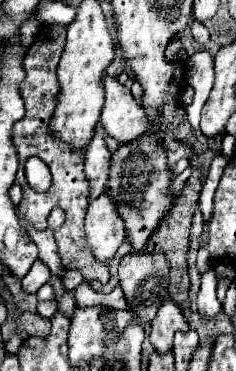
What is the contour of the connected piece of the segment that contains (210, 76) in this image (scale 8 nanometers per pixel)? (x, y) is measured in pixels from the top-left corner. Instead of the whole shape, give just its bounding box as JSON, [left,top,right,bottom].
[184,48,214,128]

